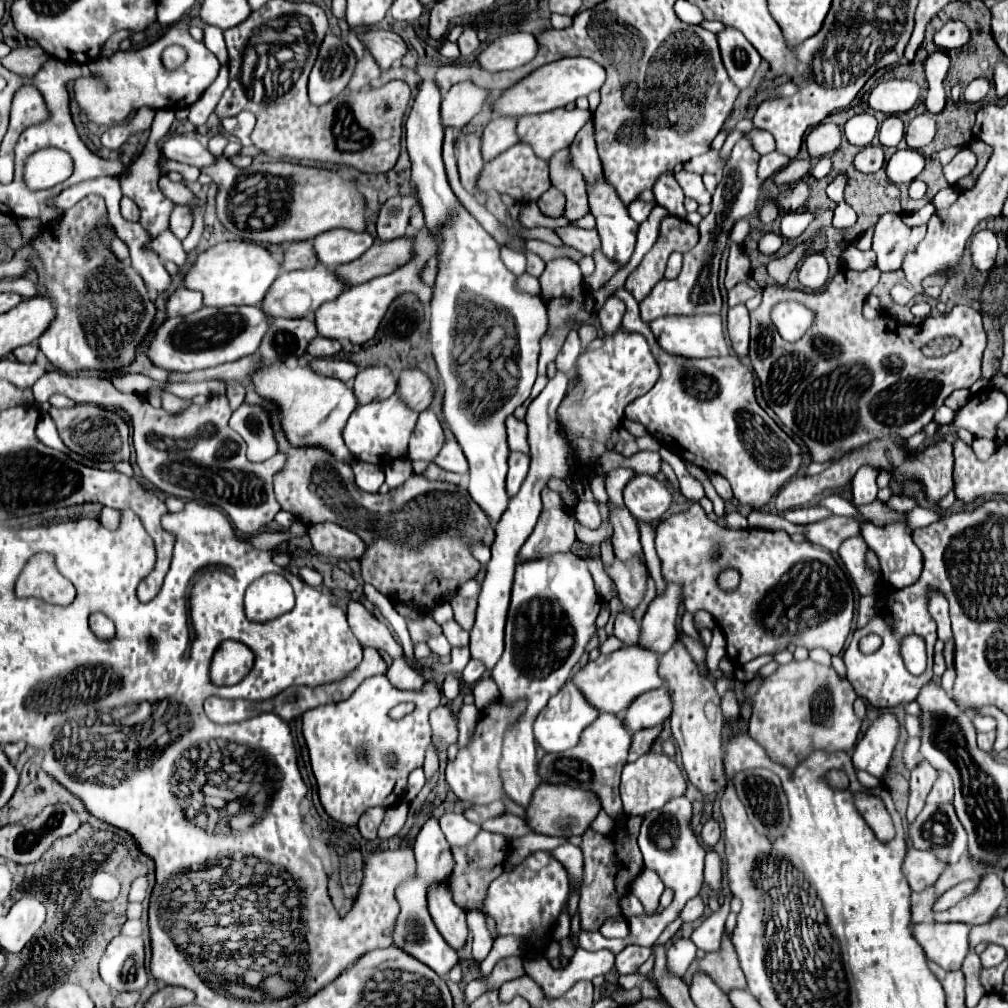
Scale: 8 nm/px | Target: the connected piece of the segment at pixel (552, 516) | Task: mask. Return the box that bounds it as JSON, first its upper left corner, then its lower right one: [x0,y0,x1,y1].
[519,488,575,560]

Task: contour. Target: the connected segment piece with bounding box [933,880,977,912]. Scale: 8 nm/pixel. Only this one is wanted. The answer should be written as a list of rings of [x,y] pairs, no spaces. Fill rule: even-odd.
[[[971,880],[961,882],[961,884],[957,884],[957,886],[949,888],[947,892],[943,892],[943,894],[935,900],[935,904],[933,904],[933,912],[949,910],[949,908],[951,908],[951,906],[955,906],[961,898],[969,896],[969,894],[971,894],[971,892],[975,892],[975,890],[977,890],[977,882],[971,882]]]

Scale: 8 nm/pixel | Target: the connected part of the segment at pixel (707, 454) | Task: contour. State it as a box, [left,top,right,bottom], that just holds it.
[613,286,801,510]

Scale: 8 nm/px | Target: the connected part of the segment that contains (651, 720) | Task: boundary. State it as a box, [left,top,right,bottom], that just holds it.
[623,686,671,732]

